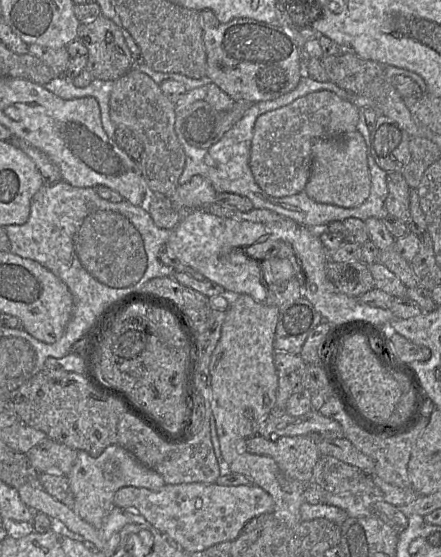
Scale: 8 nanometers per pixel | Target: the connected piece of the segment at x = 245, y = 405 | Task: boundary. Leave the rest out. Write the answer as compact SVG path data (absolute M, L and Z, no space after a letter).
M248 294L232 295L232 302L225 311L225 320L221 328L220 339L212 353L209 365L211 377L211 399L209 414L214 417L220 451L224 461L232 473L239 473L268 492L274 501L274 516L285 523L288 528L295 529L301 522L300 507L305 502L304 491L310 483L303 483L287 477L277 463L269 456L251 454L247 450L248 438L257 435L258 426L275 411L278 374L274 364L274 338L280 309L277 306L257 302Z

